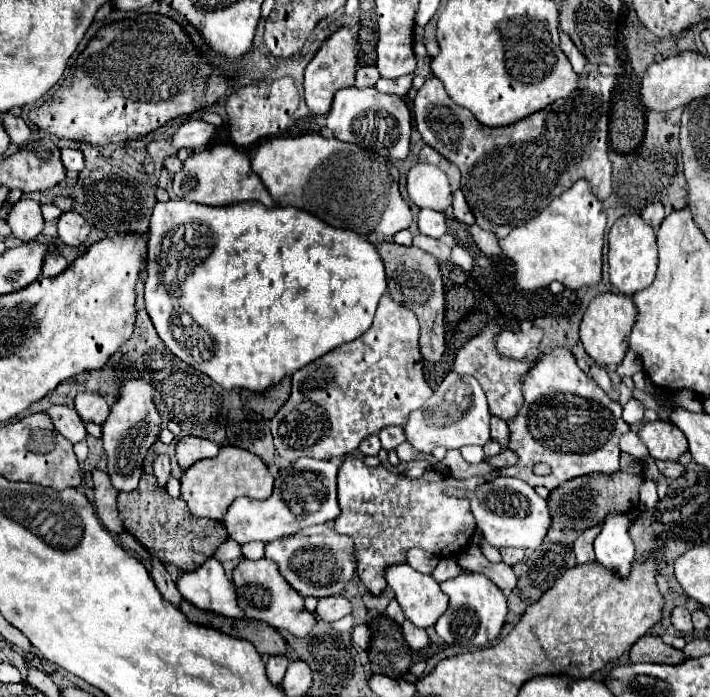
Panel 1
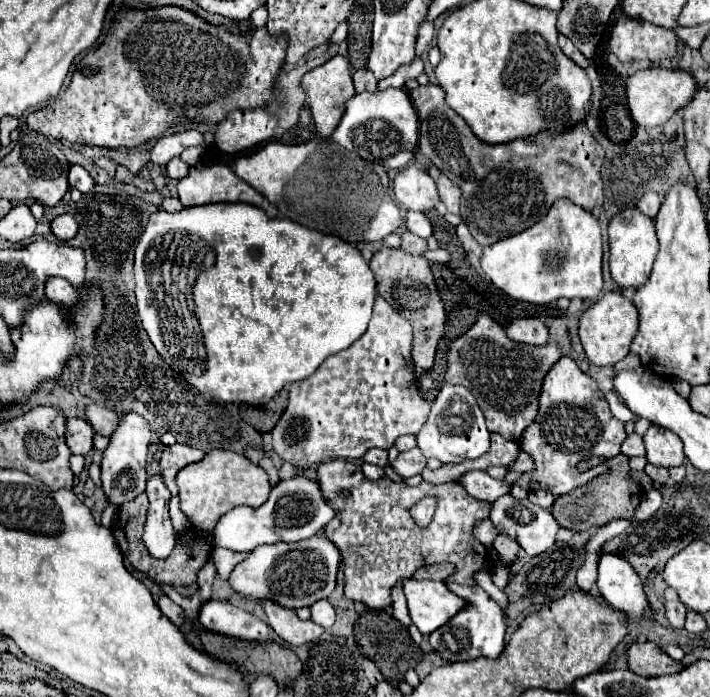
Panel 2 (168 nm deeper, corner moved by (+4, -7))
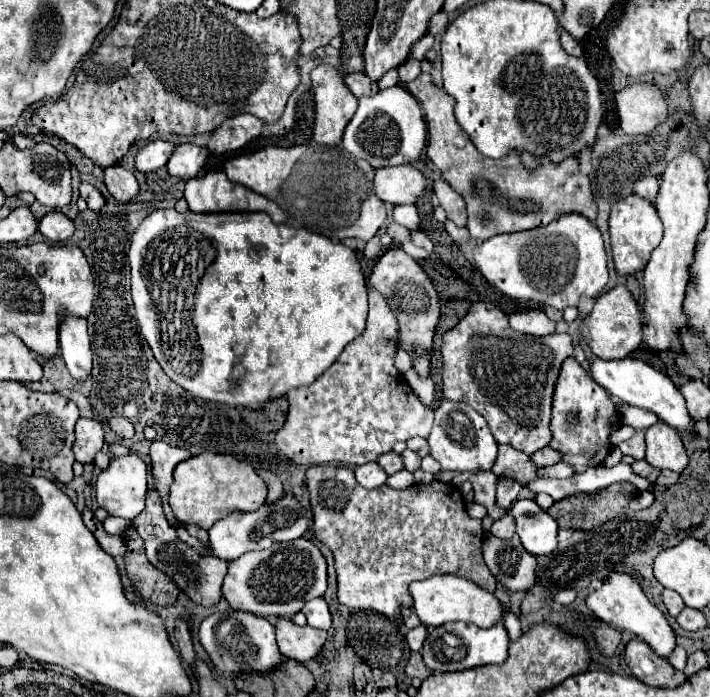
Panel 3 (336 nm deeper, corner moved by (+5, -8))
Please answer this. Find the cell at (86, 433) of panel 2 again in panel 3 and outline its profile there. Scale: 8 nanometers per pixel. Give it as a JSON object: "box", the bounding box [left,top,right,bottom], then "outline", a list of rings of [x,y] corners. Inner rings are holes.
{"box":[74,419,104,463],"outline":[[[78,419],[76,423],[76,441],[74,441],[74,455],[80,463],[92,463],[94,455],[104,445],[104,431],[102,425],[94,419]]]}

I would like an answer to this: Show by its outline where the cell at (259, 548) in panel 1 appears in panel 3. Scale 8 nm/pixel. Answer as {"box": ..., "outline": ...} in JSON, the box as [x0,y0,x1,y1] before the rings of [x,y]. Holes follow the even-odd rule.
{"box":[132,489,228,605],"outline":[[[150,489],[148,495],[146,495],[146,509],[132,521],[138,535],[144,539],[144,545],[146,545],[146,555],[148,555],[148,561],[160,569],[162,573],[170,575],[178,587],[196,603],[200,605],[214,605],[218,603],[220,595],[222,595],[222,579],[226,575],[226,569],[228,569],[228,561],[226,559],[216,559],[216,557],[200,557],[192,547],[186,547],[178,535],[176,535],[176,529],[168,523],[164,511],[162,511],[162,499],[158,495],[156,489]]]}

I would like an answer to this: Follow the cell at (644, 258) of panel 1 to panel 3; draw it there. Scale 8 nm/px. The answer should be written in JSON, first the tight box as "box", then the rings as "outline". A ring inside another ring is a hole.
{"box":[610,195,662,275],"outline":[[[628,195],[612,207],[610,245],[614,267],[620,275],[636,275],[638,271],[642,271],[650,259],[650,253],[660,245],[660,239],[662,239],[662,221],[656,213],[656,207],[650,201],[638,195]]]}

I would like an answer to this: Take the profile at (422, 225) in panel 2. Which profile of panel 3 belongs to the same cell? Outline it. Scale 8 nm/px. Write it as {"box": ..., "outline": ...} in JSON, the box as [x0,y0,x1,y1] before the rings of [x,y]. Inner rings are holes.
{"box":[392,205,420,231],"outline":[[[398,205],[398,207],[394,207],[392,217],[394,217],[396,223],[404,225],[410,231],[418,231],[418,227],[420,227],[420,217],[418,217],[418,211],[416,211],[414,205]]]}

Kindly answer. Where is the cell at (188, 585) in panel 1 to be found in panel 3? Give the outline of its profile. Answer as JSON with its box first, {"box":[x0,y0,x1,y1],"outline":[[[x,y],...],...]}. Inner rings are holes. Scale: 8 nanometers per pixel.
{"box":[198,613,280,679],"outline":[[[212,613],[210,617],[204,619],[204,623],[198,629],[198,637],[200,643],[204,645],[204,649],[208,651],[212,663],[228,677],[232,679],[234,675],[242,673],[242,671],[256,671],[256,673],[264,673],[274,669],[276,665],[280,665],[280,651],[276,645],[276,637],[274,637],[274,625],[270,625],[268,619],[264,617],[256,617],[252,613],[232,613],[232,631],[230,631],[230,639],[216,639],[216,627],[220,623],[224,623],[226,619],[230,619],[230,615],[224,613]]]}

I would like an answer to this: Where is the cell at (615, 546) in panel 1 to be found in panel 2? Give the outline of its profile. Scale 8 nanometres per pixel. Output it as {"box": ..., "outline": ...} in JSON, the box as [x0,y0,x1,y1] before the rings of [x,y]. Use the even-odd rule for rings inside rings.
{"box":[597,554,651,622],"outline":[[[603,554],[599,558],[597,588],[609,606],[635,622],[643,620],[645,610],[651,608],[643,590],[643,582],[633,566],[613,554]]]}

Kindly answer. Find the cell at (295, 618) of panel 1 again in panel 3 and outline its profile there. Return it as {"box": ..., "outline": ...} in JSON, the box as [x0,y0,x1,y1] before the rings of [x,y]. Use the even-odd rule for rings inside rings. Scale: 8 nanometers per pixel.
{"box":[276,617,326,663],"outline":[[[278,617],[276,639],[278,639],[278,649],[284,657],[304,663],[306,659],[316,657],[316,653],[326,641],[326,631],[312,629],[308,625],[298,627],[290,619]]]}

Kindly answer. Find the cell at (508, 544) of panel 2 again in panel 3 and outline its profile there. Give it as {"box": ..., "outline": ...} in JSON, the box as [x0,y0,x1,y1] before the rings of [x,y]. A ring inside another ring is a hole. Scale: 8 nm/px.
{"box":[490,515,516,539],"outline":[[[504,515],[502,519],[494,521],[490,533],[492,533],[494,537],[498,537],[498,539],[512,539],[512,537],[516,535],[514,527],[516,527],[516,525],[514,525],[514,519],[512,519],[510,515]]]}

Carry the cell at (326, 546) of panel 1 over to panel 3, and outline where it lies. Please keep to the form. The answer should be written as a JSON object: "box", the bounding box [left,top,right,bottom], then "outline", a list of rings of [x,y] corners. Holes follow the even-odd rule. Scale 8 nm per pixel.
{"box":[222,537,326,617],"outline":[[[306,537],[274,543],[270,549],[256,549],[230,561],[222,595],[232,609],[248,611],[258,617],[292,617],[310,599],[322,597],[326,591],[326,559],[320,549]]]}

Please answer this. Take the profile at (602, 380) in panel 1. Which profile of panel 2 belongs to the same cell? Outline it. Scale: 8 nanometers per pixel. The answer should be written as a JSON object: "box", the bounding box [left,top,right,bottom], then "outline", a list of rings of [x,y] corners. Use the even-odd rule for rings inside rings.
{"box":[605,392,639,422],"outline":[[[607,392],[605,394],[605,398],[607,398],[607,402],[609,402],[609,406],[611,406],[611,412],[613,412],[613,416],[615,418],[619,418],[621,422],[637,422],[639,420],[639,416],[637,414],[633,414],[619,398],[617,398],[617,394],[613,394],[613,392]]]}

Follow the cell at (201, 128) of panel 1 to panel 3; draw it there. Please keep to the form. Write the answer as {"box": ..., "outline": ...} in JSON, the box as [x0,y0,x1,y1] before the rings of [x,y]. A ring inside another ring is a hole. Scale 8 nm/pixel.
{"box":[136,139,176,173],"outline":[[[162,139],[150,141],[136,155],[136,169],[142,173],[148,173],[148,171],[156,171],[156,169],[164,167],[174,149],[176,149],[176,145],[170,141],[162,141]]]}

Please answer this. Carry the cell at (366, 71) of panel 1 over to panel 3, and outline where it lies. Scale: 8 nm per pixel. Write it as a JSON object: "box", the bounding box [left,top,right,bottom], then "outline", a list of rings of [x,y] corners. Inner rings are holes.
{"box":[344,73,378,97],"outline":[[[348,73],[346,77],[344,77],[344,83],[348,85],[348,89],[354,93],[354,97],[364,97],[364,95],[374,95],[374,93],[378,93],[378,85],[372,81],[372,79],[368,79],[368,75],[364,75],[364,73]]]}

